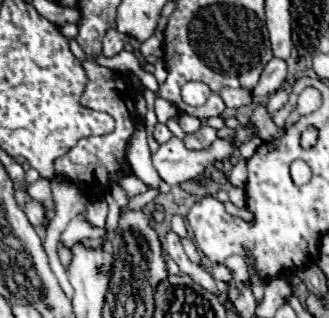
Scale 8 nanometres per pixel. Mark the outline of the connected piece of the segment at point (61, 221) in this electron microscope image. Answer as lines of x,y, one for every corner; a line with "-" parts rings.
52,180
52,198
54,198
54,204
56,204
56,214
50,222
50,228
46,230
46,240
44,240
44,250
48,254
48,260
50,260
50,268
52,272
56,274
64,294
68,298
72,298
74,290
68,282
68,274
64,270
64,266
60,264
58,260
58,252
56,252
56,246
58,246
58,238
60,234
66,230
68,222
80,214
80,210
84,208
86,204
86,192
82,192
82,188
78,188
78,184
74,182
54,182

